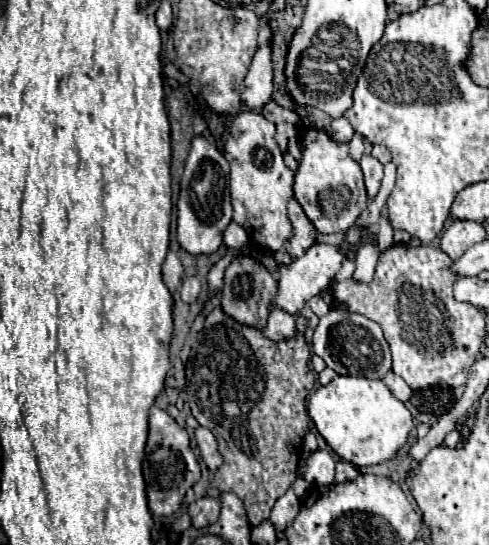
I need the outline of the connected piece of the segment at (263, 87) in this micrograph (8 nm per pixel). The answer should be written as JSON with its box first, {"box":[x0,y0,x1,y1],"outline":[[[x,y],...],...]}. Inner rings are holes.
{"box":[242,44,272,110],"outline":[[[264,44],[254,54],[242,88],[242,102],[250,110],[260,110],[272,100],[272,62],[270,44]]]}

